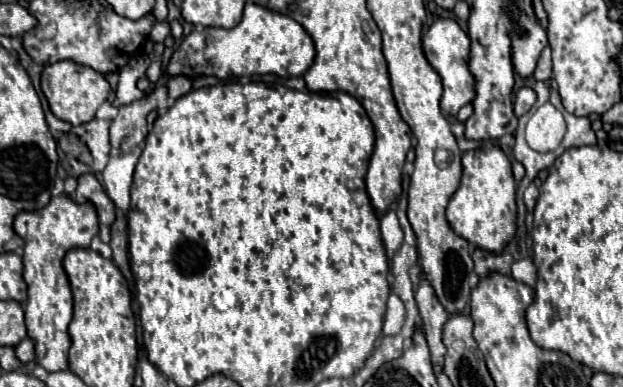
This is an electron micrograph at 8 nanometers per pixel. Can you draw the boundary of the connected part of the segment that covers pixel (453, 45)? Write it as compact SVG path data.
M437 17L434 23L428 27L428 31L422 35L422 49L428 59L428 63L440 73L444 93L440 99L440 109L448 115L456 115L460 107L472 101L474 87L472 87L472 75L468 71L468 51L470 51L470 39L462 31L462 27L454 18Z

